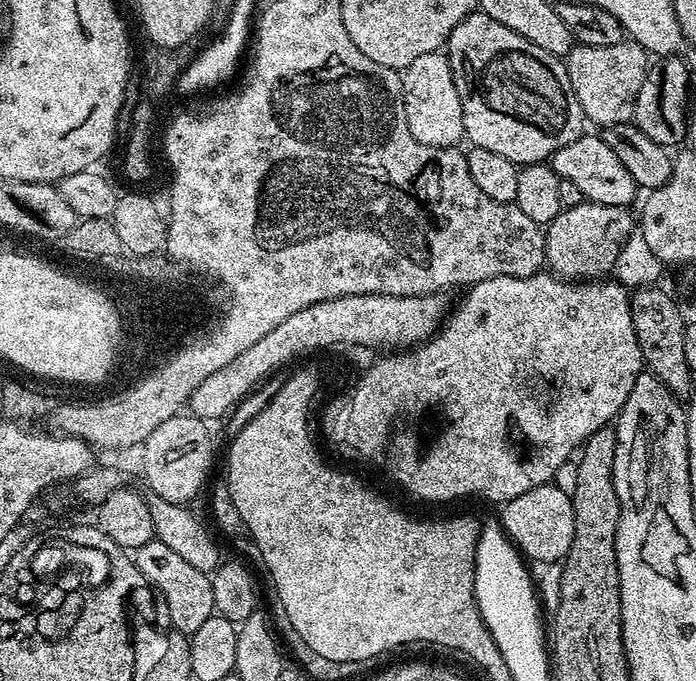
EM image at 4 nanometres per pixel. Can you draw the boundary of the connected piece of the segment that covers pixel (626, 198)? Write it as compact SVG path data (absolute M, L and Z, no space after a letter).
M581 134L574 142L562 146L562 150L555 152L550 161L552 169L560 176L560 179L574 182L574 186L582 190L585 201L628 208L631 200L638 195L638 189L630 170L626 170L618 154L614 154L610 146L606 146L603 135L588 135Z

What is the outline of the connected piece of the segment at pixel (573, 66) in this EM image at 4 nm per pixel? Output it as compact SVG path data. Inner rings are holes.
M631 38L610 46L576 44L568 52L566 63L570 86L589 125L600 124L599 127L605 129L631 121L638 90L642 90L642 82L650 67L650 56L643 46Z

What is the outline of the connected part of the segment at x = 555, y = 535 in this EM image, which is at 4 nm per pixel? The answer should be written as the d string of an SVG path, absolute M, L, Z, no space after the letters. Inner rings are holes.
M549 482L542 486L534 486L534 490L526 490L526 494L518 494L518 498L505 500L499 509L498 523L508 535L509 540L529 561L538 562L563 561L570 550L570 542L574 542L574 506L567 487L559 488L559 483Z

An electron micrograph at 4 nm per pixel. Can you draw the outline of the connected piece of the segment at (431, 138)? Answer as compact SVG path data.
M443 51L422 54L422 58L414 58L414 62L403 69L400 97L404 100L408 129L418 142L431 148L450 148L465 139L462 102L456 96L450 62Z

